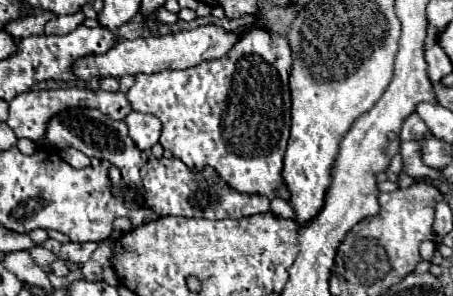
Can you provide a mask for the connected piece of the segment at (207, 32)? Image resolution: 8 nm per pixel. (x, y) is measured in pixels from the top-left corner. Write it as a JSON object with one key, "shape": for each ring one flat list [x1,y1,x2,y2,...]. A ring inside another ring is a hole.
{"shape":[[203,25,185,33,173,33,165,37,151,35,135,41,123,41,111,47,103,55,89,55,79,59,73,71,79,79,89,81,91,77,123,77,123,75,137,75,137,73,157,73,163,69,187,69,201,61,223,57,233,47,235,41,237,37,233,33,227,33,215,25]]}

